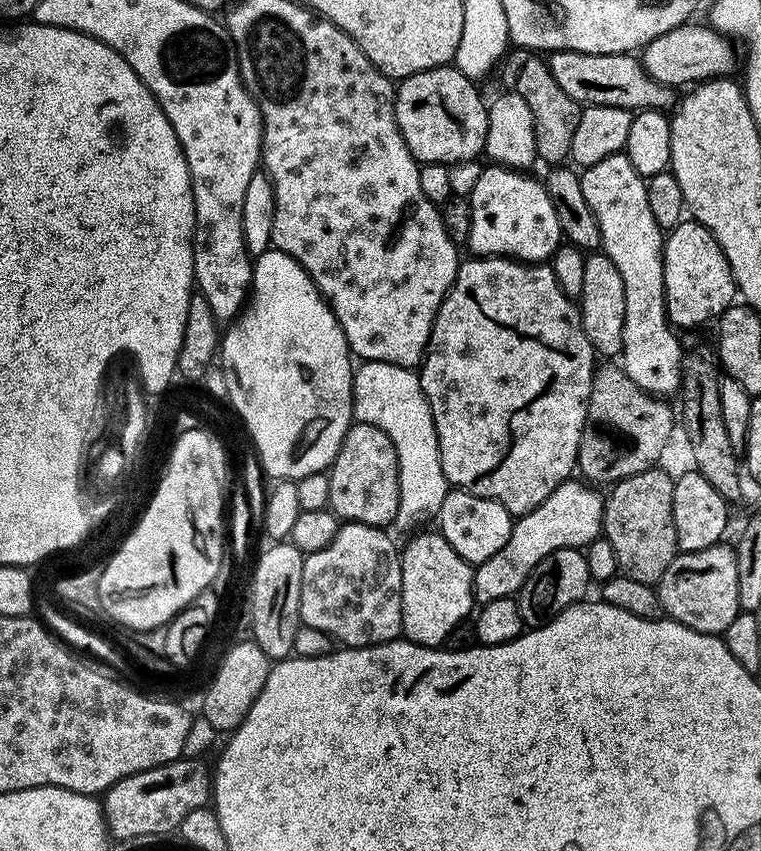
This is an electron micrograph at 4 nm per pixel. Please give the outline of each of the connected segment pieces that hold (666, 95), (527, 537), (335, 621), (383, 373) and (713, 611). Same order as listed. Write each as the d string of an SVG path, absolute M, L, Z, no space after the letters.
M578 50L549 52L546 63L554 82L582 106L618 106L629 110L668 110L677 103L678 96L671 87L660 84L646 74L643 63L626 52L594 54Z
M569 478L553 490L546 502L519 517L512 525L510 538L506 538L506 546L502 546L494 558L486 558L486 562L475 565L472 574L475 603L481 605L494 602L494 598L515 597L542 558L559 548L584 550L596 541L602 532L605 497L595 491L599 492L579 479Z
M344 522L334 534L330 546L322 546L322 550L314 550L304 557L302 566L302 594L300 595L300 622L306 626L314 626L314 630L322 630L322 634L331 636L337 645L345 648L369 648L375 644L385 644L397 639L403 633L402 626L402 566L400 565L401 549L392 541L391 531L374 526L366 526L362 522Z
M369 360L361 363L352 377L352 414L361 424L374 424L386 430L394 442L400 483L400 505L395 527L411 533L418 520L427 516L439 517L450 485L442 474L438 434L419 375L411 368L390 362Z
M721 542L706 550L680 552L666 566L658 591L664 607L664 616L685 624L690 630L705 632L707 636L723 634L726 626L739 614L738 562L736 549Z

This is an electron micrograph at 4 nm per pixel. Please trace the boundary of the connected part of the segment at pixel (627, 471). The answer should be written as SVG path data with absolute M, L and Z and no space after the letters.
M601 365L592 378L587 422L579 443L577 469L581 477L601 486L657 467L674 420L674 408L668 403L667 399L644 392L623 367Z

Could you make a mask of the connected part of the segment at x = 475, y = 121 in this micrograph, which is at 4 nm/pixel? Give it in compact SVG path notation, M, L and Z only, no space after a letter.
M454 66L431 68L399 81L396 88L396 121L398 130L420 164L446 164L455 166L459 160L472 160L483 153L488 125L488 104L480 97L477 85L463 76Z

